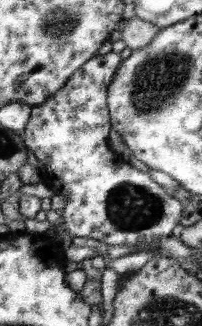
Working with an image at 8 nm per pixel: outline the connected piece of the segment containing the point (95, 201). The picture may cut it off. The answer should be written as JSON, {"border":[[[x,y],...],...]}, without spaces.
{"border":[[[113,51],[86,62],[46,103],[31,107],[30,118],[22,133],[23,142],[44,165],[44,182],[55,194],[65,197],[65,206],[61,210],[70,236],[92,237],[110,245],[153,243],[162,237],[168,238],[174,227],[180,225],[184,204],[167,192],[149,172],[133,167],[108,147],[108,133],[112,129],[112,119],[108,119],[108,89],[121,63],[122,57]]]}

